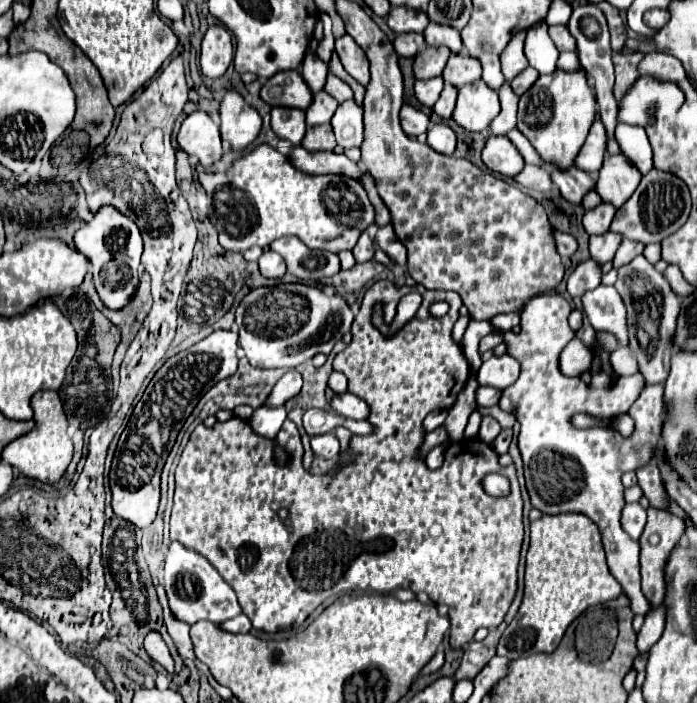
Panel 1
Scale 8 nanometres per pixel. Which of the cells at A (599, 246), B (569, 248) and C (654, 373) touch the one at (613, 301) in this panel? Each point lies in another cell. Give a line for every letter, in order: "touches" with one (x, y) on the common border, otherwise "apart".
A: apart
B: apart
C: touches (625, 313)

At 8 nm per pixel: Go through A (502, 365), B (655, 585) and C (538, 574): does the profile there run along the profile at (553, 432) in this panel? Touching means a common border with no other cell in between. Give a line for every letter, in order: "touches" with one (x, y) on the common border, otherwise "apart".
A: touches (520, 369)
B: touches (641, 576)
C: touches (601, 541)

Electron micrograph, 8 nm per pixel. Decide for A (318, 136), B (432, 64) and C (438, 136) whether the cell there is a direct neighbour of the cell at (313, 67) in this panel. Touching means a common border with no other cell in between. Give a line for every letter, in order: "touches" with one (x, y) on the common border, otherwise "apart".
A: apart
B: apart
C: apart

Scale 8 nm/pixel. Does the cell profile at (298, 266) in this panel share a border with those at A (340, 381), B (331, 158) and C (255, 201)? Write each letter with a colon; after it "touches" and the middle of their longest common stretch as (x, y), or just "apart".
A: apart
B: apart
C: touches (302, 242)

